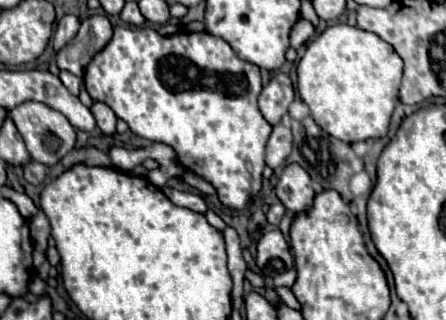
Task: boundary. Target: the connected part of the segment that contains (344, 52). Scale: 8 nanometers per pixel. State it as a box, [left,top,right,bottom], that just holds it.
[297,25,403,143]

